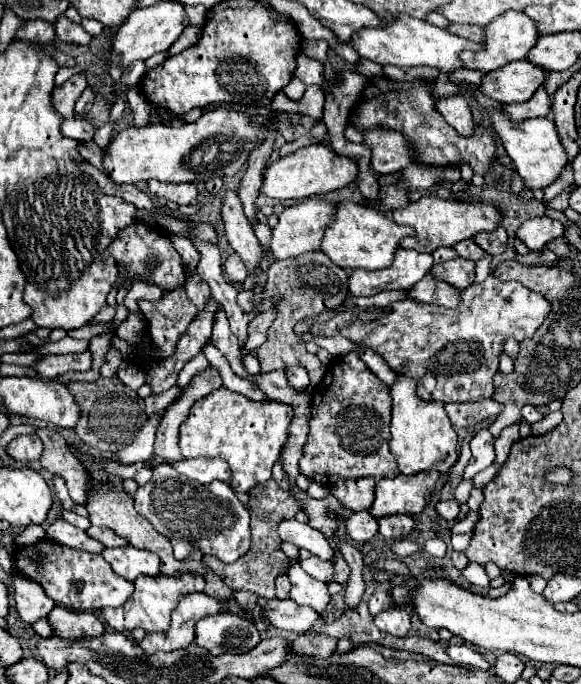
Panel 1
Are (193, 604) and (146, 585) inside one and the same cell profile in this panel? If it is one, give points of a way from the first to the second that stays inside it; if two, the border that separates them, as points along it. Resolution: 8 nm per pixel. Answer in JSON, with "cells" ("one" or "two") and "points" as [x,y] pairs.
{"cells":"two","points":[[147,633],[168,630],[171,614],[177,607],[181,596],[203,591]]}

